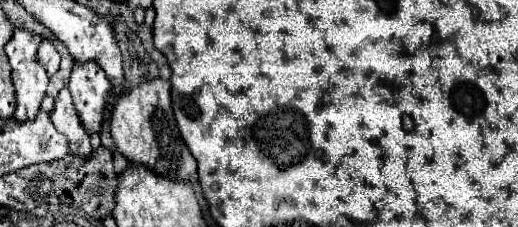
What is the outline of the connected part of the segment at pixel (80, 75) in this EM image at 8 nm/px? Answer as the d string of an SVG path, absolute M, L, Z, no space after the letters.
M75 61L67 87L87 133L99 133L105 101L111 91L105 71L95 61L85 61L85 65L77 65Z

